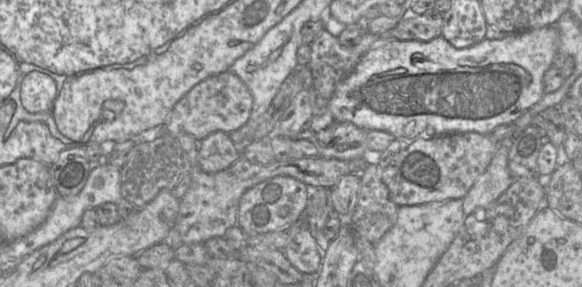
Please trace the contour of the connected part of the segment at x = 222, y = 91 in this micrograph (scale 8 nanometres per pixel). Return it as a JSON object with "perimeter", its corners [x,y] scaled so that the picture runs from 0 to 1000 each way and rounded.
{"perimeter":[[[390,247],[344,286],[320,324],[294,383],[280,436],[280,467],[302,481],[321,463],[338,491],[373,456],[397,467],[423,432],[433,366],[435,341],[424,300],[407,261]]]}

